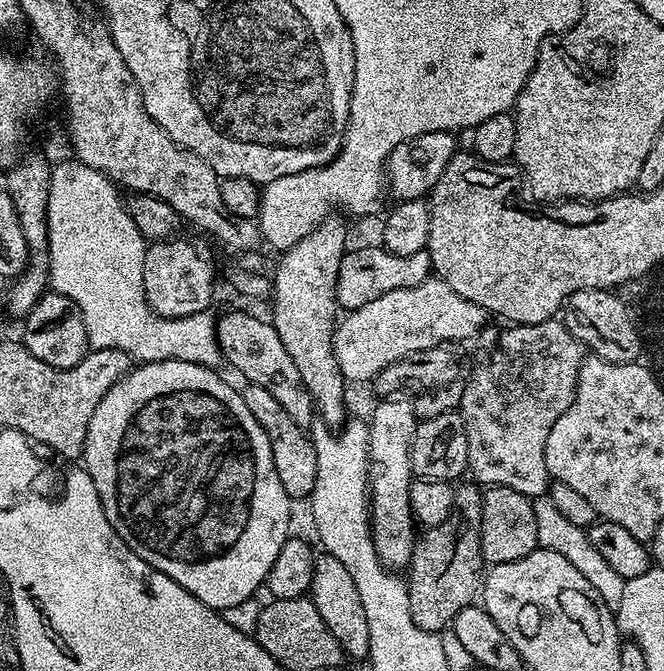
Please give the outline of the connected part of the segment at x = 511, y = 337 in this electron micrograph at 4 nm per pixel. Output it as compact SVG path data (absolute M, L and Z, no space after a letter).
M560 318L505 329L491 349L492 357L469 371L460 399L458 411L466 426L468 472L477 485L506 486L535 498L549 491L546 438L550 438L550 426L574 402L586 349Z

